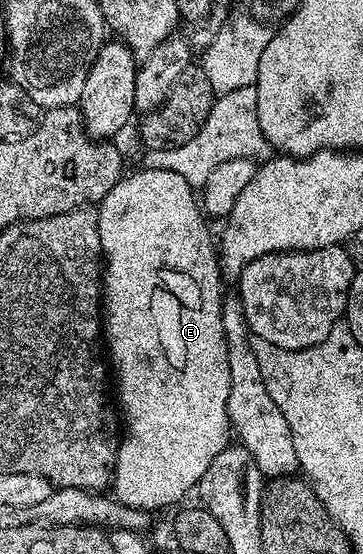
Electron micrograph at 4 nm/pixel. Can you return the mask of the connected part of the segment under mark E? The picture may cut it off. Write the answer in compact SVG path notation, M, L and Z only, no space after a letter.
M144 167L138 171L120 176L97 205L103 247L101 332L113 369L113 384L119 387L117 404L125 425L109 488L125 506L151 514L154 508L178 505L178 500L198 485L209 470L209 462L229 447L227 432L229 436L232 427L227 413L227 339L221 326L225 291L216 241L211 241L196 189L180 174Z

